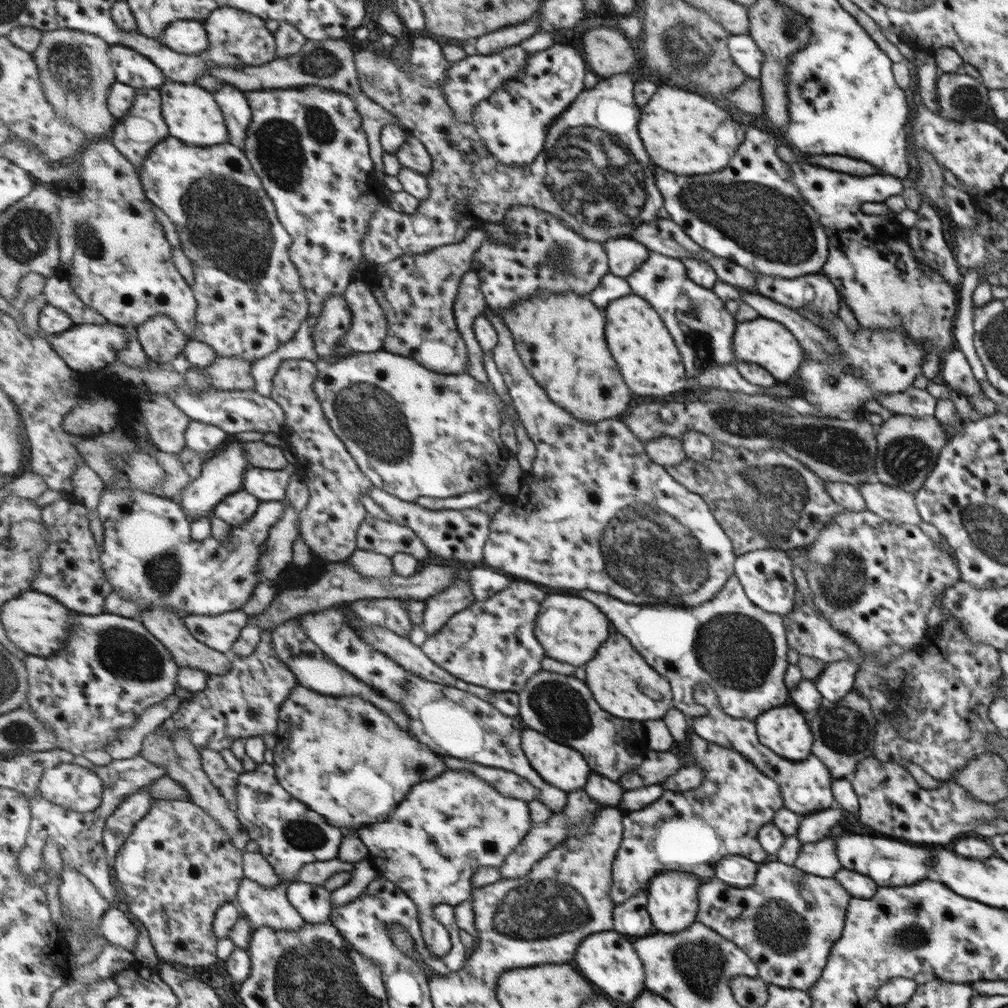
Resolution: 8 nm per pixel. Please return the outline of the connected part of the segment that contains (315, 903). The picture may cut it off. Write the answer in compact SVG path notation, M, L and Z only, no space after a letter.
M295 880L291 882L287 896L306 922L330 922L334 905L333 891L329 888Z

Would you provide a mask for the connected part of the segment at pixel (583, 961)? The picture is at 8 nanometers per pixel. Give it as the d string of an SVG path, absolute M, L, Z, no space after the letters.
M611 930L589 935L578 950L577 968L583 972L583 976L587 976L587 980L591 980L603 994L611 996L613 1000L631 1004L645 990L645 966L634 946L621 933Z

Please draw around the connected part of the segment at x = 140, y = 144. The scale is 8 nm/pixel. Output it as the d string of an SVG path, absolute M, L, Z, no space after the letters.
M138 89L135 104L132 105L120 123L116 125L115 136L112 137L114 144L133 165L139 174L143 169L143 163L147 159L150 150L170 135L169 125L166 123L162 111L162 94L157 89Z

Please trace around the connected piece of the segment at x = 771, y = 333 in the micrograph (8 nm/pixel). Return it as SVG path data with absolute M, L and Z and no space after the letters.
M757 317L745 322L737 322L733 336L734 358L737 362L750 362L758 364L777 382L791 381L805 362L805 352L802 350L798 340L795 340L793 333L786 325L779 324L779 321L767 317Z

